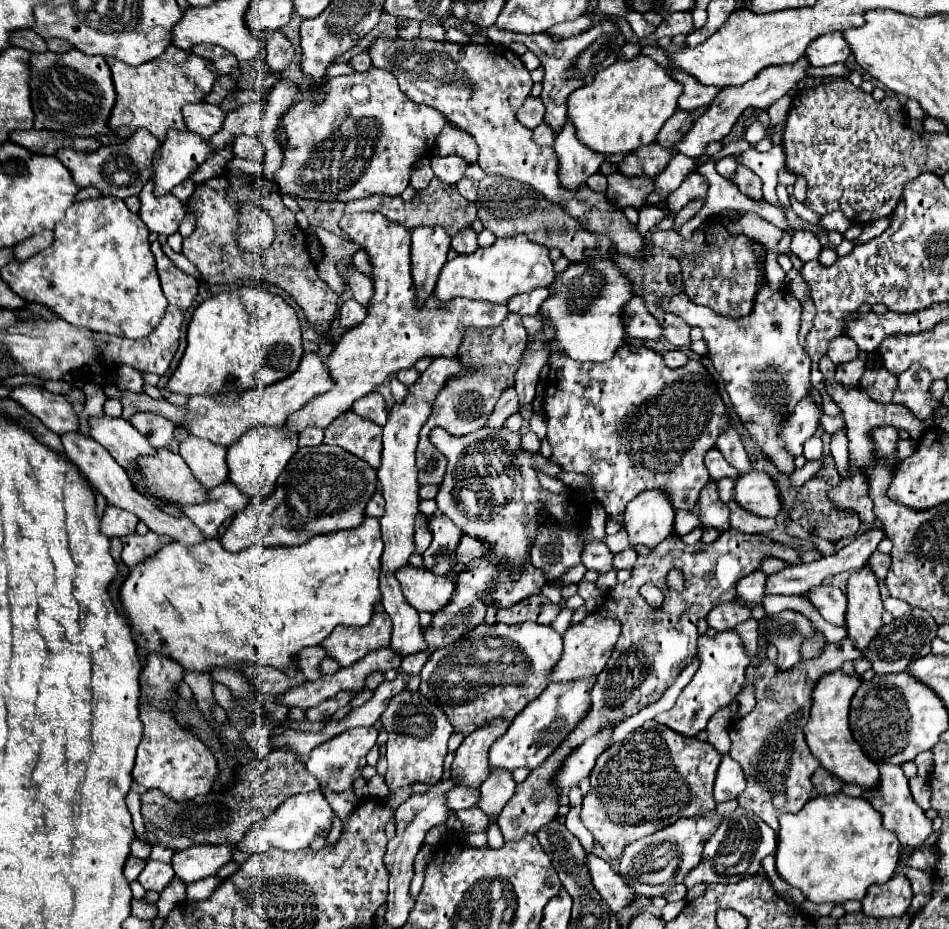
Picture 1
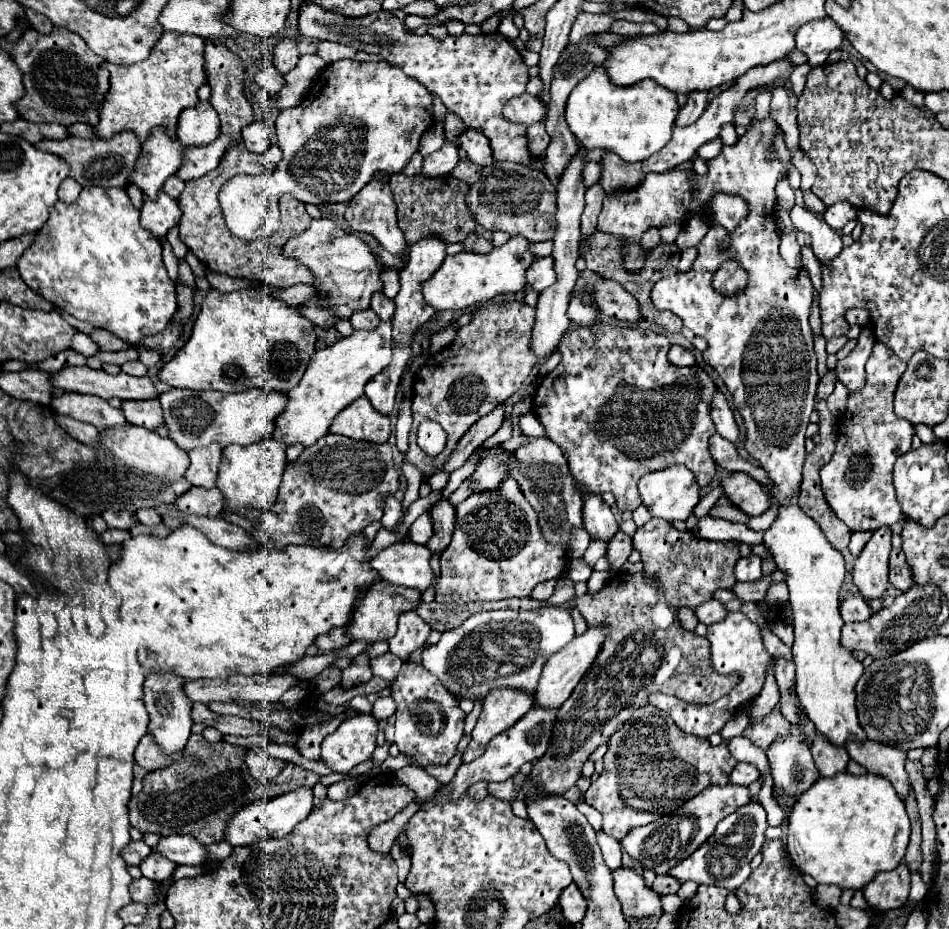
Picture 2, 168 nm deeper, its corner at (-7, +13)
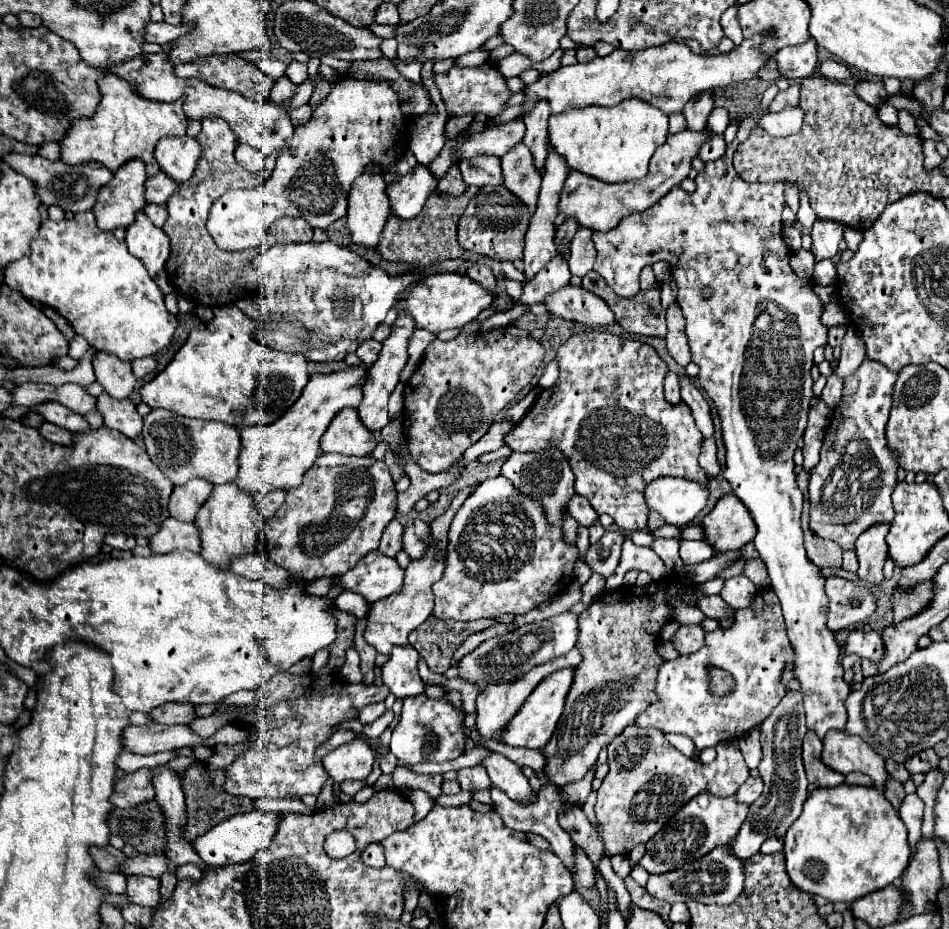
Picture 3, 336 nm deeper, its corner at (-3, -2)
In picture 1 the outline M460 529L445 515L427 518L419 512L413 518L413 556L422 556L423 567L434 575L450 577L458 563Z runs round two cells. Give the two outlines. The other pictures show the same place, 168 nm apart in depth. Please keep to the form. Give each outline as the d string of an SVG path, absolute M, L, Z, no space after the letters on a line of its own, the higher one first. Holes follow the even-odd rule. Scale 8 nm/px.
M422 512L413 518L413 556L421 556L432 543L433 537L428 524L429 518Z
M445 515L430 517L428 527L433 538L428 549L421 553L423 567L434 575L450 577L458 563L457 549L463 533Z

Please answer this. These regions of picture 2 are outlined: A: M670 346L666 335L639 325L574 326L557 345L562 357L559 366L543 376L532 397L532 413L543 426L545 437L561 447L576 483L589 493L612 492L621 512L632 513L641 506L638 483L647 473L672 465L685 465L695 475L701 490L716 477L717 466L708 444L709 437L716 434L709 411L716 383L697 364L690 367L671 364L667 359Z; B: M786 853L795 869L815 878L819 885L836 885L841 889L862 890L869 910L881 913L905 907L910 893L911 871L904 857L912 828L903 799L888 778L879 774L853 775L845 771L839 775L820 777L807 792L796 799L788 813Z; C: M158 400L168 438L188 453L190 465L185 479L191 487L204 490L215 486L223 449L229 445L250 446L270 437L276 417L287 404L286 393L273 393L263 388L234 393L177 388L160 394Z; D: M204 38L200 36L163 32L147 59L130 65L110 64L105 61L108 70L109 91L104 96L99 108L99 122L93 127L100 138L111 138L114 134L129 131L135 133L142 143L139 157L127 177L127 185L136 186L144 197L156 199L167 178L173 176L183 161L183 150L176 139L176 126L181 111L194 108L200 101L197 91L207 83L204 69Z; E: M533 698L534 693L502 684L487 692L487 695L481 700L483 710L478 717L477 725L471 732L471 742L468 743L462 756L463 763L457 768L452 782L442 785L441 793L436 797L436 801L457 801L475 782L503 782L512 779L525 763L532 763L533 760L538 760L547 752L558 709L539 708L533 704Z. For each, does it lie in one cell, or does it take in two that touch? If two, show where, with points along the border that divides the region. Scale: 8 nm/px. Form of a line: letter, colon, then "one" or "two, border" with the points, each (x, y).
A: one
B: two, border (902, 862), (892, 869), (880, 871), (862, 889)
C: two, border (223, 448), (216, 442), (213, 442), (206, 446), (195, 447), (187, 452)
D: two, border (174, 138), (169, 136), (159, 126), (155, 126), (142, 143)
E: two, border (534, 705), (505, 731), (495, 735), (488, 742), (481, 755), (463, 763)

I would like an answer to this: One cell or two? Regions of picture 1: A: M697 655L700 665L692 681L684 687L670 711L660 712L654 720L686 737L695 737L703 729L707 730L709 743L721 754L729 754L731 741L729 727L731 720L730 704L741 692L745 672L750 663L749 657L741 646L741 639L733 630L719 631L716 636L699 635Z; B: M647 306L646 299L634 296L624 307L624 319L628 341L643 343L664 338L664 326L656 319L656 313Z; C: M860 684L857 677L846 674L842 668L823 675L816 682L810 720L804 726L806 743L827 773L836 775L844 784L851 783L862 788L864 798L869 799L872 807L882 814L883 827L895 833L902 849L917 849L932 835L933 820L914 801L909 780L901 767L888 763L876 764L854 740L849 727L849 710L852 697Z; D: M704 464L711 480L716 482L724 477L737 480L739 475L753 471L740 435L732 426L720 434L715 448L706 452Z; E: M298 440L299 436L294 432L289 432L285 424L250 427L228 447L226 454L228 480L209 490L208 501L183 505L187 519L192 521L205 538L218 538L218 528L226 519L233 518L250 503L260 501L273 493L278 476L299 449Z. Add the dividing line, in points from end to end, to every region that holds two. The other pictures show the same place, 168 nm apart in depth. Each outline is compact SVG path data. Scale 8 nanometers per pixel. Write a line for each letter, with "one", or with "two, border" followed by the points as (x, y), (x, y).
A: two, border (729, 704), (724, 704), (707, 721), (706, 728)
B: one
C: two, border (878, 764), (878, 787), (876, 789), (863, 790)
D: two, border (714, 448), (719, 451), (723, 458), (739, 474)
E: two, border (228, 480), (231, 480), (255, 500)

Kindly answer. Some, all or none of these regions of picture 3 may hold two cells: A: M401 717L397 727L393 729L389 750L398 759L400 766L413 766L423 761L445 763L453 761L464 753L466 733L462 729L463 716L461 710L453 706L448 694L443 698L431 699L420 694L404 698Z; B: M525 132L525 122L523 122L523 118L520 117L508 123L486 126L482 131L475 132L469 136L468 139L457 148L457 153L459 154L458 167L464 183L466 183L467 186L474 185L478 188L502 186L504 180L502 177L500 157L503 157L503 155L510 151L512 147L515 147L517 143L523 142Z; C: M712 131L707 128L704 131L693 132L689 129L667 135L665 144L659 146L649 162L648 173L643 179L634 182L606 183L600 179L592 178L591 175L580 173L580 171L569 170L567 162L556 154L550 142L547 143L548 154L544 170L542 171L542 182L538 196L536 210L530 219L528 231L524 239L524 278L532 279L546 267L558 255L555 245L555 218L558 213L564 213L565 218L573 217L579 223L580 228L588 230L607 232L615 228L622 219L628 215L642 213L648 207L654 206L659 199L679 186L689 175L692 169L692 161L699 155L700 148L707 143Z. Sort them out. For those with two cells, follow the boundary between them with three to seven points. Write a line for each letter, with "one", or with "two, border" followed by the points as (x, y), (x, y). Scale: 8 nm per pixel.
A: one
B: two, border (499, 158), (491, 154), (476, 154), (473, 157), (459, 159)
C: two, border (570, 170), (559, 191), (559, 211)

